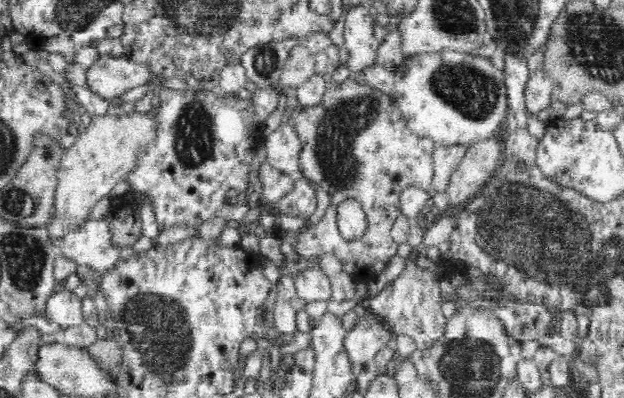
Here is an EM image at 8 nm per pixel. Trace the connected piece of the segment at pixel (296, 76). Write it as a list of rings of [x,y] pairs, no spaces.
[[[298,42],[291,47],[284,69],[277,74],[281,85],[297,86],[303,84],[314,75],[315,54],[307,48],[304,42]]]

